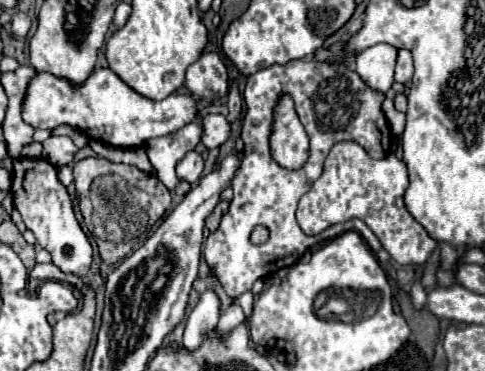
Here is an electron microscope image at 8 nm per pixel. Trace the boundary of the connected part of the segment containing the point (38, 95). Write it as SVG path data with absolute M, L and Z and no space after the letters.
M97 68L83 86L73 86L71 82L65 82L63 78L53 78L53 74L37 74L33 82L29 82L29 98L25 98L25 110L23 118L33 128L57 128L61 124L73 126L87 134L93 140L99 140L103 144L115 146L115 148L139 148L151 138L167 136L185 124L193 122L197 116L197 100L189 94L171 94L161 102L149 100L141 94L137 94L133 88L129 88L117 74L113 74L109 68Z

